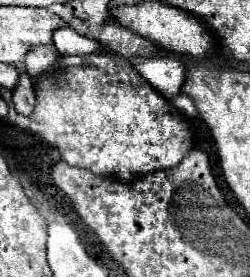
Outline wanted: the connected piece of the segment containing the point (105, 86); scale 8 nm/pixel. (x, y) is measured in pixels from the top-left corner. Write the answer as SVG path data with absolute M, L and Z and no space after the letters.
M107 20L105 30L97 36L97 40L113 54L111 58L105 60L105 56L87 56L87 68L65 68L65 72L59 76L59 82L51 78L35 84L37 104L33 108L33 114L29 116L31 130L57 148L67 164L91 170L99 176L117 176L129 182L129 178L133 176L177 166L193 146L189 124L183 116L179 116L177 108L171 108L169 102L153 86L149 86L149 82L133 72L127 62L129 56L155 56L161 54L161 50L135 32L123 30L113 20Z

